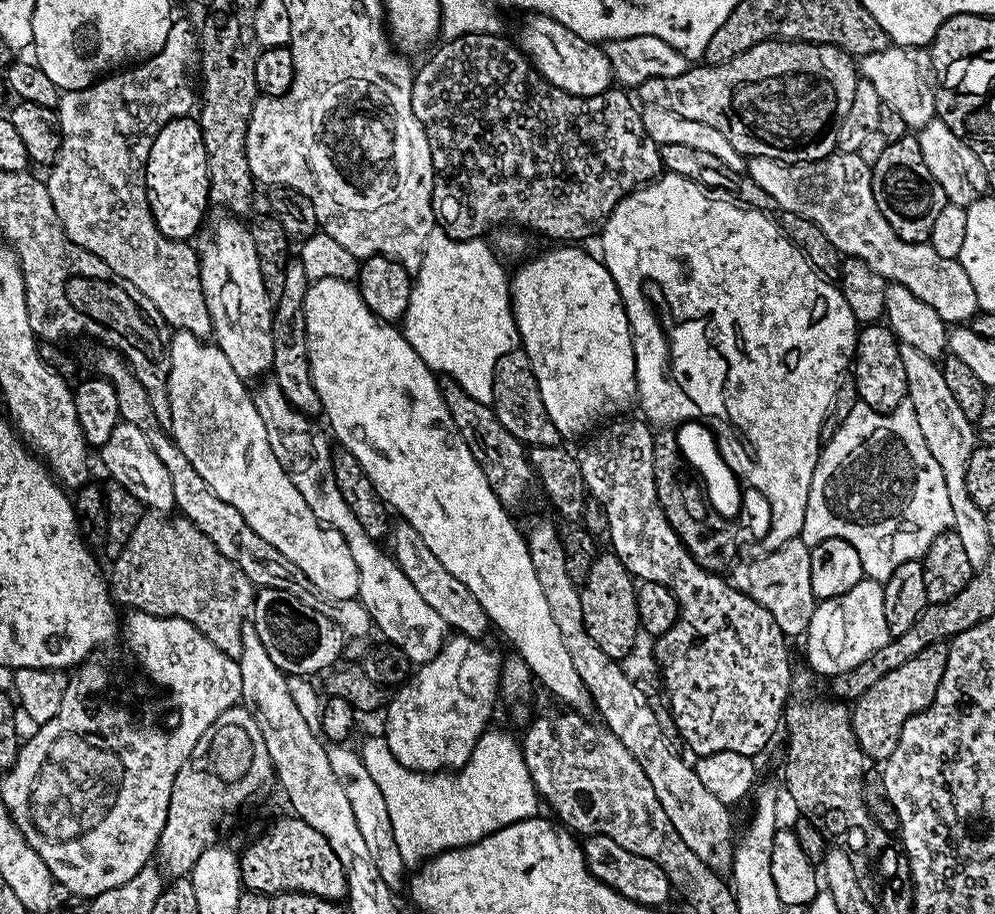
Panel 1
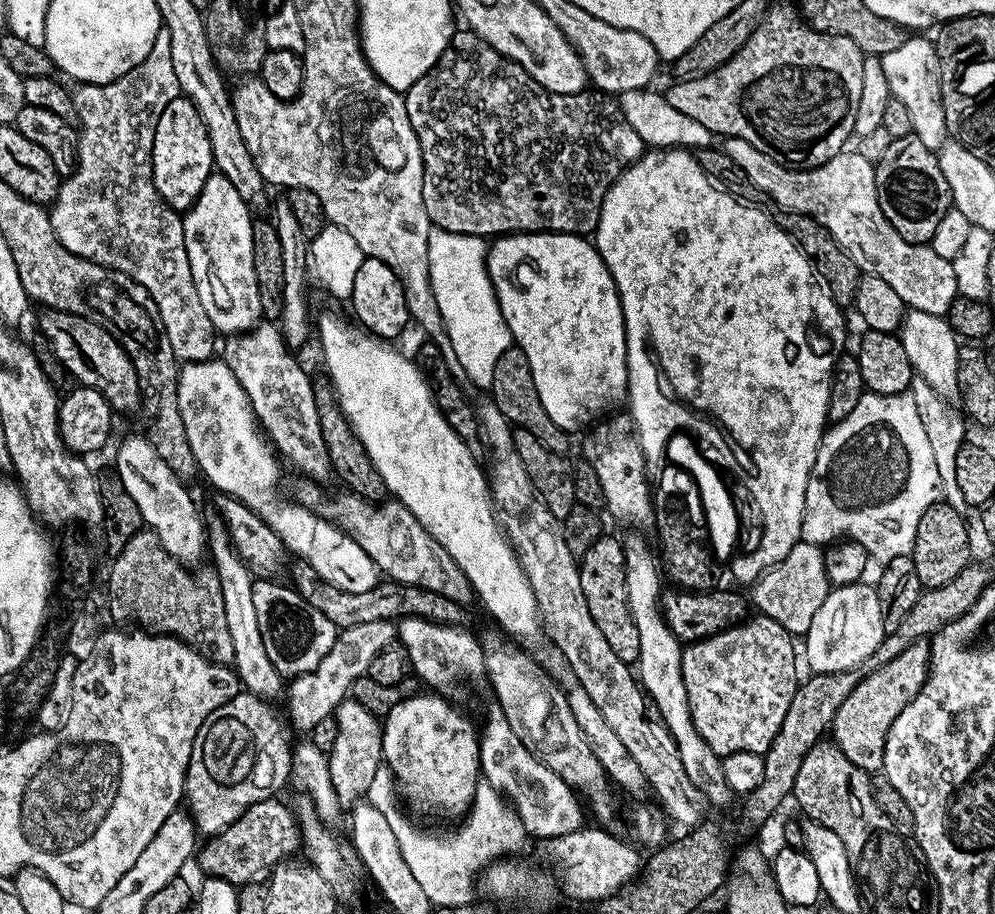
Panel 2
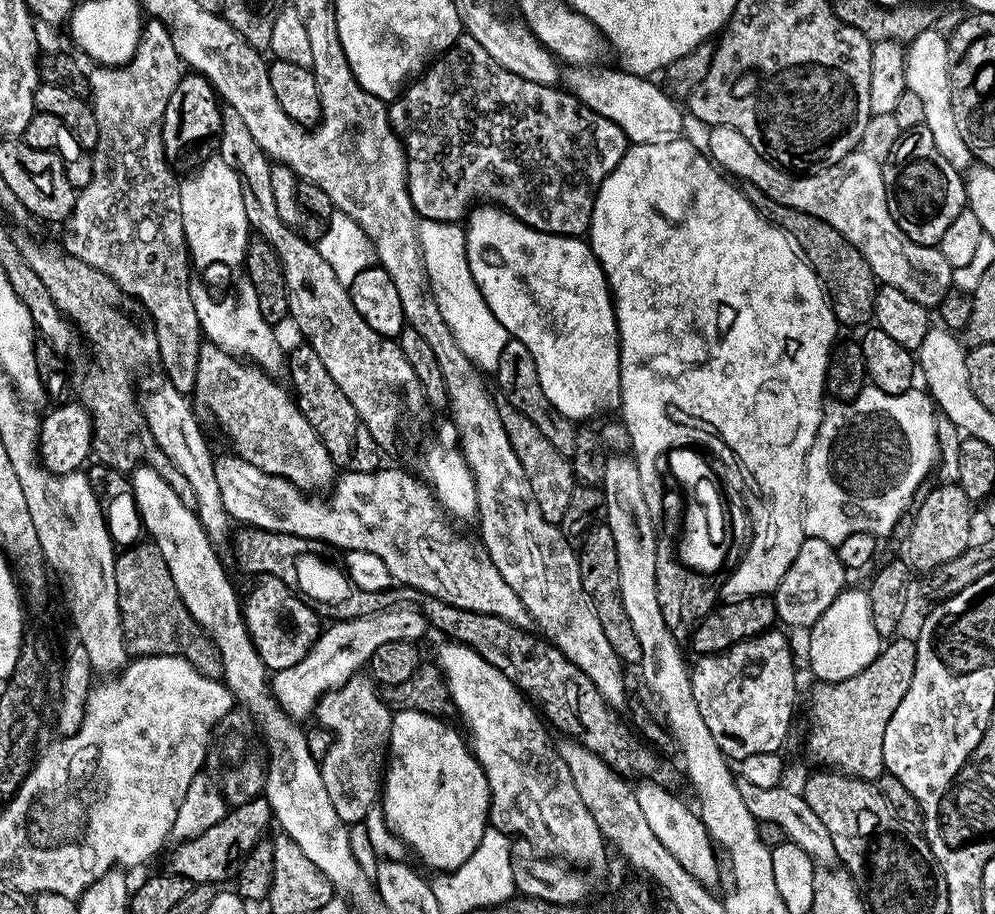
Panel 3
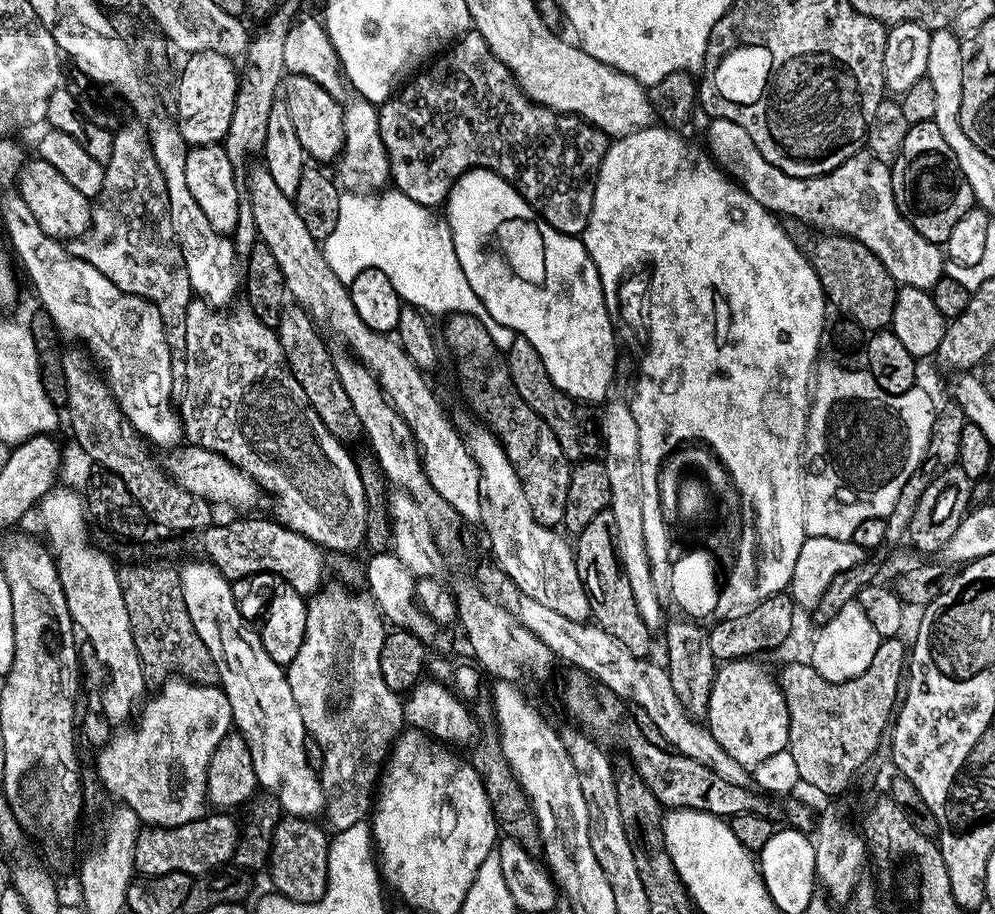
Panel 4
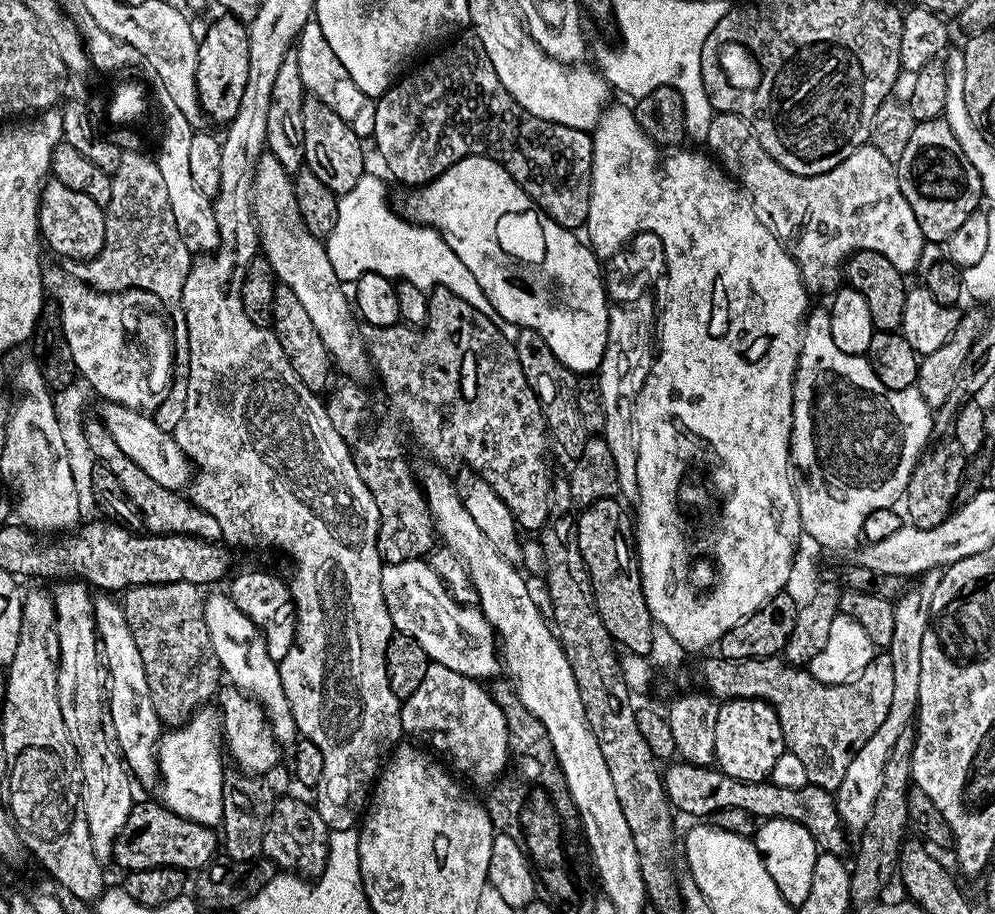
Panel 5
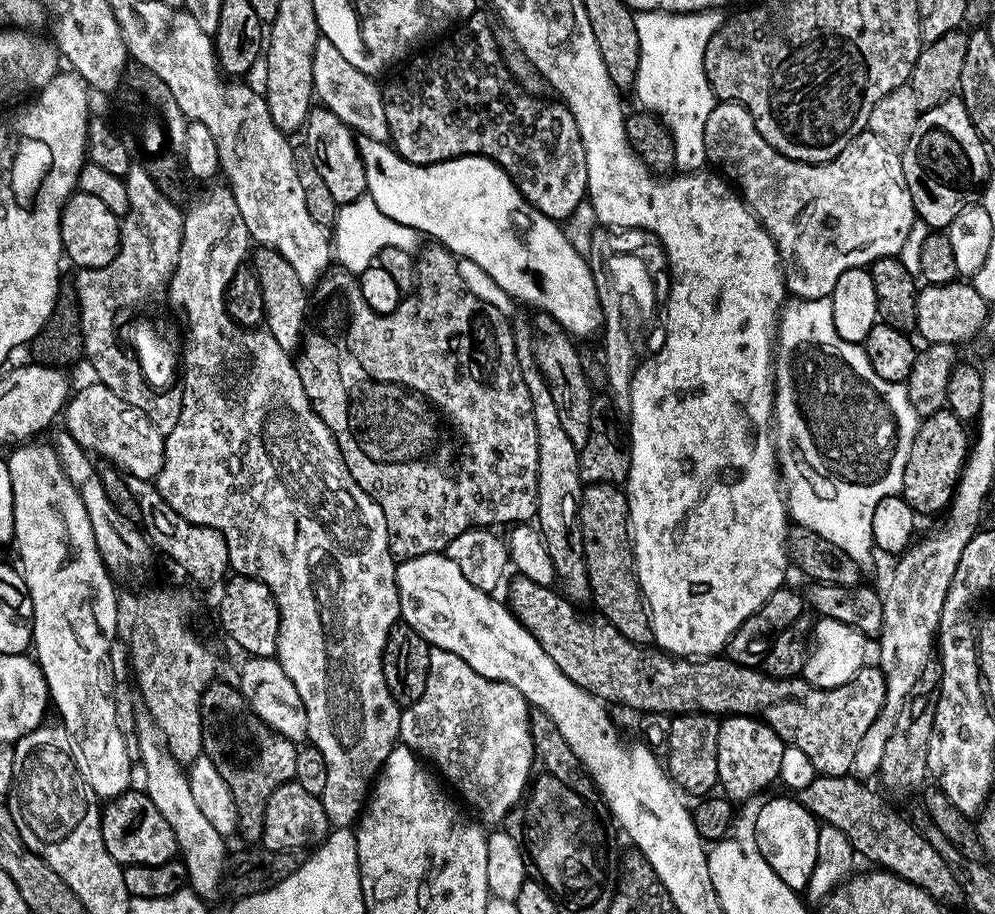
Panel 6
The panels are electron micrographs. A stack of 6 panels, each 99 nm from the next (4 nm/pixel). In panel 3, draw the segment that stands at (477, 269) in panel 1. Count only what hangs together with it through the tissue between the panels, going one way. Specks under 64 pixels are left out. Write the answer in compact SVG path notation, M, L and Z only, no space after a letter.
M421 219L418 227L420 253L424 255L428 284L438 302L438 310L442 310L446 326L450 326L458 346L462 346L462 354L466 354L470 362L474 362L485 374L495 373L498 357L502 355L502 350L506 350L506 342L510 337L502 322L494 318L490 306L486 306L474 282L474 274L470 274L470 262L466 258L465 229L456 222L447 224L426 219Z

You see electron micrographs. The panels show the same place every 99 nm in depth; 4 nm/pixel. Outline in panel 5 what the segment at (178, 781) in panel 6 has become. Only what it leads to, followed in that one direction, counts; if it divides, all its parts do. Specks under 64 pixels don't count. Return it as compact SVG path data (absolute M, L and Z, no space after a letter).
M97 599L96 634L98 648L106 665L106 716L110 721L110 732L114 743L131 775L144 784L156 784L158 780L158 749L162 735L162 725L158 718L158 710L154 710L154 698L150 698L150 682L146 682L146 666L142 666L142 654L138 654L138 646L134 646L134 634L130 634L130 626L124 617L124 609L115 599Z

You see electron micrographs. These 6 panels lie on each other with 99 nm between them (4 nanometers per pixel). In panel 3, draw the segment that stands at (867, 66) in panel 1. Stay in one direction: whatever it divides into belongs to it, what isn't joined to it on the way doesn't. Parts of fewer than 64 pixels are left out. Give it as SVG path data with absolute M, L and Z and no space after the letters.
M935 28L918 34L918 38L910 41L904 58L906 62L907 91L918 94L922 101L923 124L934 137L934 146L938 146L938 154L950 162L950 166L964 170L969 167L970 153L966 142L962 142L962 134L958 134L952 109L952 91L950 90L950 74L948 73L948 37Z

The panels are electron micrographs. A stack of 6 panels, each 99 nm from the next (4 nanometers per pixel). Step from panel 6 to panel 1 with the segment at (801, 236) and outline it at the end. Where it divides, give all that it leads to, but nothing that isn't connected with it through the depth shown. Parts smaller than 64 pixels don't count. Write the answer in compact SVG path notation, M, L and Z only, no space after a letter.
M838 152L832 155L806 162L805 164L783 164L780 160L771 160L761 156L751 157L747 161L746 175L762 190L766 190L769 201L773 205L777 204L780 212L793 212L818 226L830 242L844 256L857 256L870 266L886 282L901 284L914 297L921 299L926 306L938 314L939 318L949 326L960 326L965 322L971 321L976 315L978 309L976 306L976 295L974 294L974 285L970 283L970 278L966 278L966 270L962 270L959 259L951 260L942 258L942 254L934 254L931 244L908 244L882 218L882 210L878 210L878 202L874 202L874 190L872 189L872 169L866 163L862 162L859 152Z

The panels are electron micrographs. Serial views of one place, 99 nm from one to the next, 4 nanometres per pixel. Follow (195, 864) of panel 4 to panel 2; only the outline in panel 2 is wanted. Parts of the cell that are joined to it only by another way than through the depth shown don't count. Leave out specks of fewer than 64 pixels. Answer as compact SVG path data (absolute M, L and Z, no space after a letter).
M273 798L254 802L254 806L230 822L226 830L207 837L199 849L198 860L200 856L200 868L205 872L205 877L225 880L233 886L243 886L259 881L263 872L264 875L271 873L281 860L295 857L301 848L302 837L297 813L293 809L291 812L280 798Z

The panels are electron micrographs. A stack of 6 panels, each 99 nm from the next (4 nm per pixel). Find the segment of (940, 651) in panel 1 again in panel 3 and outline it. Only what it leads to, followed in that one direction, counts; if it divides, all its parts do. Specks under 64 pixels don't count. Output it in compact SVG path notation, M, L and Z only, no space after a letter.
M892 638L881 647L878 658L874 658L874 662L870 662L870 666L866 666L866 670L862 670L858 674L854 674L854 678L846 678L837 684L817 683L816 689L812 692L812 701L808 704L808 752L817 760L817 765L823 766L828 770L835 770L837 773L845 776L855 776L859 779L869 782L879 781L884 775L886 769L884 759L882 758L882 738L886 738L886 726L890 722L890 718L894 718L894 710L898 710L898 702L902 702L902 698L906 698L906 690L910 690L910 678L914 678L914 662L916 661L916 642L915 639L900 640L901 638Z

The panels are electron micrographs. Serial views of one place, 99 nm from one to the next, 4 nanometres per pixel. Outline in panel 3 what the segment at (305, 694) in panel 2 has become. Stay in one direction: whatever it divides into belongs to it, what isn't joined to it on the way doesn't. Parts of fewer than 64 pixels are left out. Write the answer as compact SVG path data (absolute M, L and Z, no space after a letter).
M399 605L393 609L380 608L370 615L356 620L336 620L321 631L310 653L294 666L271 675L272 694L279 706L289 717L297 722L309 718L315 711L316 701L336 688L344 685L357 675L371 661L374 651L383 643L394 641L418 642L429 631L430 625L424 613L411 605Z

